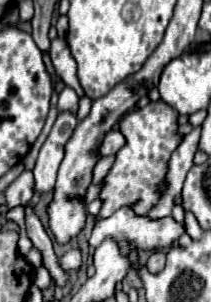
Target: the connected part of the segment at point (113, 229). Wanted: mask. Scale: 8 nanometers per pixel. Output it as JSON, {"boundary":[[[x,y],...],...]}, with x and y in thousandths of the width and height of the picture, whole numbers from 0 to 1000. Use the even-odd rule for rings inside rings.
{"boundary":[[[592,679],[592,685],[555,692],[536,712],[498,719],[498,725],[460,725],[417,805],[431,818],[460,821],[517,785],[517,791],[536,791],[536,798],[564,811],[564,838],[573,838],[583,851],[602,851],[621,831],[649,831],[649,825],[678,825],[678,831],[791,825],[791,818],[810,818],[867,772],[877,772],[877,745],[867,745],[867,738],[839,738],[810,712],[801,712],[801,719],[773,719],[773,725],[716,725],[706,712],[649,712],[649,705],[630,699],[630,685]]]}

